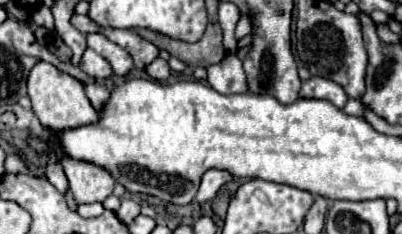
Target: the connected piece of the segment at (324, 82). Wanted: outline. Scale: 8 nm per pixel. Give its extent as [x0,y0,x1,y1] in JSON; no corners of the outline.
[301,77,347,109]

